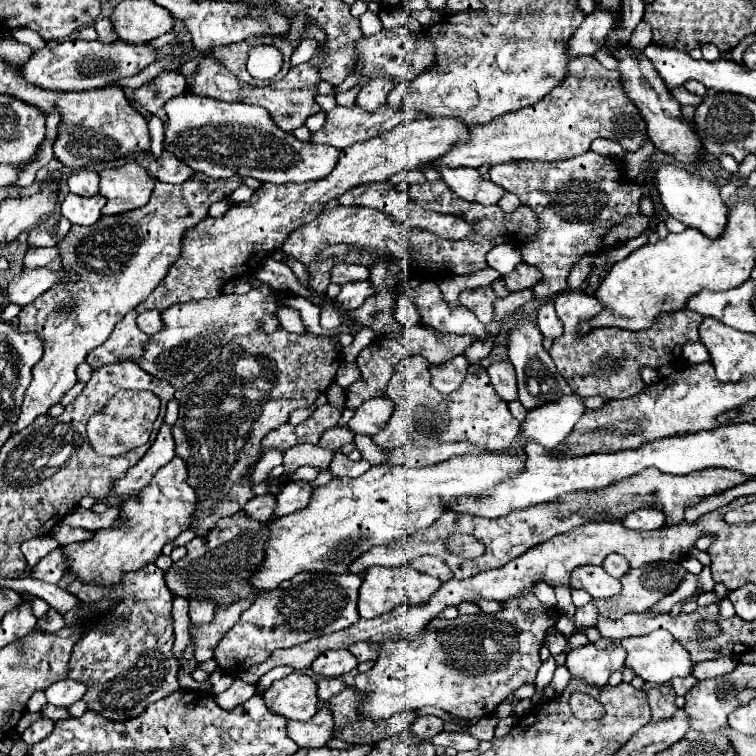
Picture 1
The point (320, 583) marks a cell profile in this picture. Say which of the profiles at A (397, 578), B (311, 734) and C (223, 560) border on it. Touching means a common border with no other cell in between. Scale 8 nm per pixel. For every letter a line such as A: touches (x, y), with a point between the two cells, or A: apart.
A: touches (358, 598)
B: apart
C: touches (232, 625)

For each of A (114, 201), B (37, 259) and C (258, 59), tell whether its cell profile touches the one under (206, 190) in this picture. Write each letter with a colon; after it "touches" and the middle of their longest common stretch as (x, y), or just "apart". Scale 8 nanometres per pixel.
A: touches (134, 209)
B: touches (59, 255)
C: apart

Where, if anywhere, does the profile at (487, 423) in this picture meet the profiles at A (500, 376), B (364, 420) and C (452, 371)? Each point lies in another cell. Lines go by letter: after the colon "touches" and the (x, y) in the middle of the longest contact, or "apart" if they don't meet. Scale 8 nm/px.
A: touches (495, 388)
B: touches (389, 416)
C: touches (440, 391)

